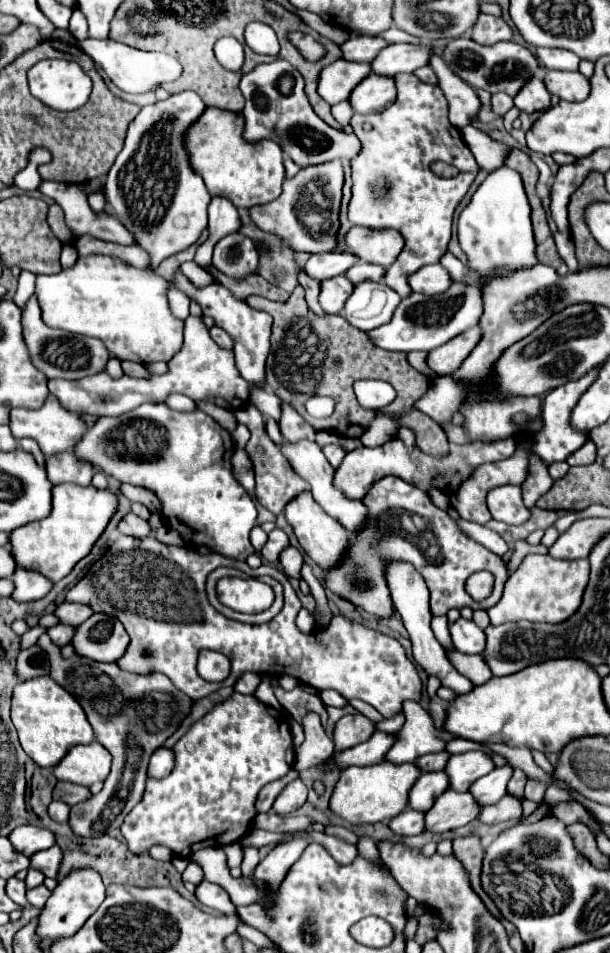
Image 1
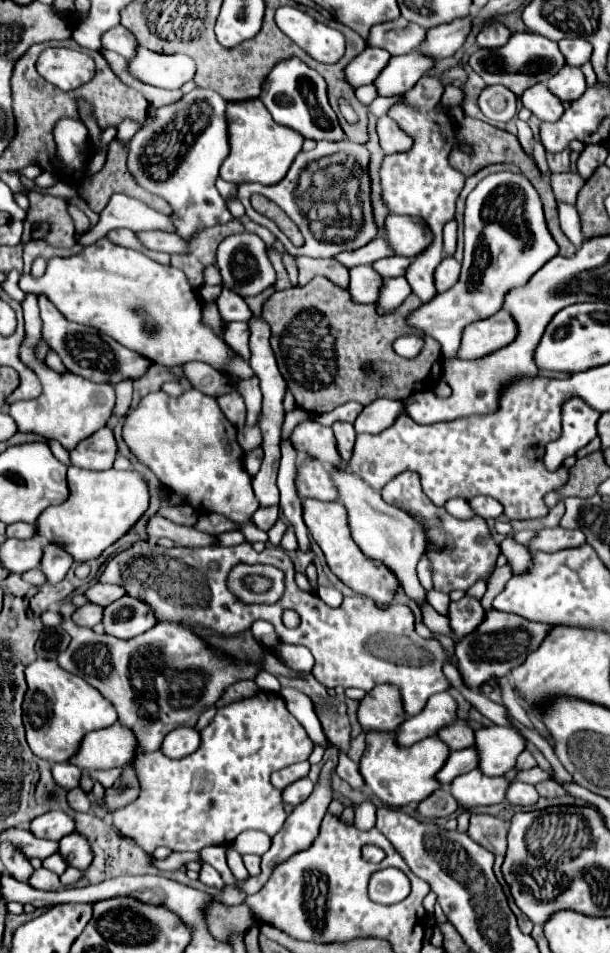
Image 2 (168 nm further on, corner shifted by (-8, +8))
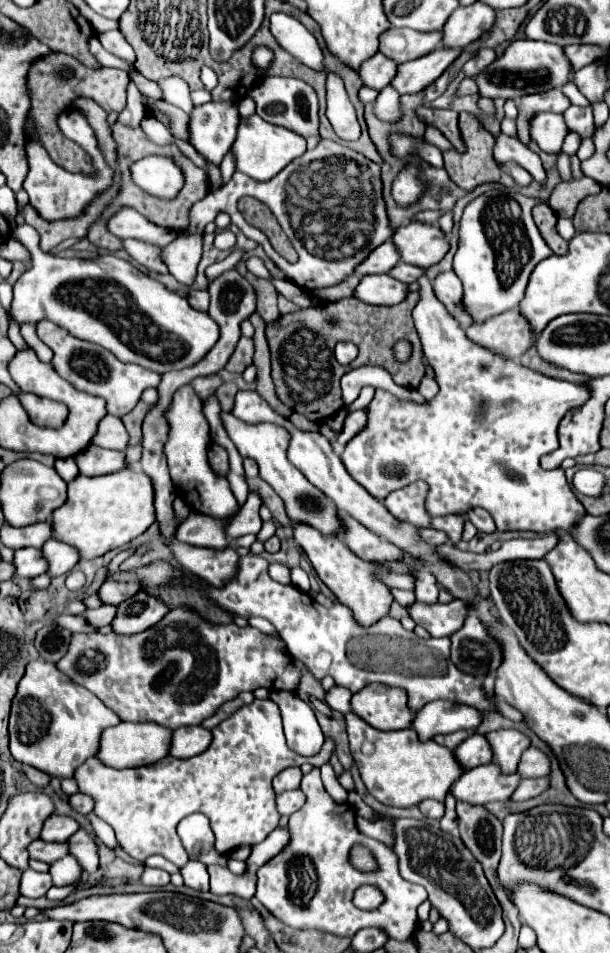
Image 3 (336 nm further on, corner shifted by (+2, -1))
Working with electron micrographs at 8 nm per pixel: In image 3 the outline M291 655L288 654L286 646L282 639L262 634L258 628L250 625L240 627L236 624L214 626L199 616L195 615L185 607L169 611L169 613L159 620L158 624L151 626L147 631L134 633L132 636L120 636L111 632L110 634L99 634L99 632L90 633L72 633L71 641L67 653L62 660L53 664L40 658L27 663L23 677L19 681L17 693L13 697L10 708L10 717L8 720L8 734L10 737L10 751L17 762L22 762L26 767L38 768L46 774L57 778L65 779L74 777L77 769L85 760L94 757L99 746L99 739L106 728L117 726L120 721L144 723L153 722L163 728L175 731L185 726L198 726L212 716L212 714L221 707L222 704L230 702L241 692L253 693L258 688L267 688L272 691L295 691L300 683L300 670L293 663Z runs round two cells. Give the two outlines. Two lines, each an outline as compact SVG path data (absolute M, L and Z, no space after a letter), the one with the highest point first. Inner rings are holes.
M185 607L177 608L176 610L169 611L169 613L159 620L158 624L151 626L147 631L134 633L132 636L120 636L111 632L110 634L99 634L99 632L90 633L72 633L71 641L67 649L67 653L63 656L62 660L55 663L55 667L59 671L63 671L65 676L71 678L75 684L86 688L88 692L92 692L94 696L97 696L107 708L110 708L115 712L120 718L120 721L134 722L134 723L144 723L153 722L158 724L163 728L168 728L168 730L175 731L176 729L185 726L198 726L202 722L212 716L212 714L221 707L222 704L230 702L236 698L236 696L241 692L251 692L253 693L258 688L267 688L267 690L272 691L295 691L300 683L300 670L293 663L291 655L288 654L286 646L282 639L277 639L273 636L262 634L258 628L254 628L250 625L247 627L240 627L236 624L224 625L224 626L214 626L199 616L195 615L189 609Z
M38 658L27 663L24 675L19 681L17 693L13 697L8 720L10 751L13 758L26 767L38 768L52 777L71 778L74 777L75 769L85 760L94 757L102 732L106 728L117 726L119 722L120 718L117 714L107 708L92 692L75 684L52 662Z

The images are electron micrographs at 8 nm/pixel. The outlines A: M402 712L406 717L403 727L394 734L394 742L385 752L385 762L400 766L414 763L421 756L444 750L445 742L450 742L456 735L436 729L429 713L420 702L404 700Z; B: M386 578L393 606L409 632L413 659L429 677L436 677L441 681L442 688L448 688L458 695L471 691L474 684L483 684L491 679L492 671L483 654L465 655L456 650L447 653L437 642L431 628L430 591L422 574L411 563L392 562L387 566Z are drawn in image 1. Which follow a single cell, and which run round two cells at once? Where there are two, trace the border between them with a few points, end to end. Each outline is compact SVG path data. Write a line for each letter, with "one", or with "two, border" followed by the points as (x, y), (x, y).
A: one
B: two, border (447, 653), (446, 656), (450, 662), (474, 683)

